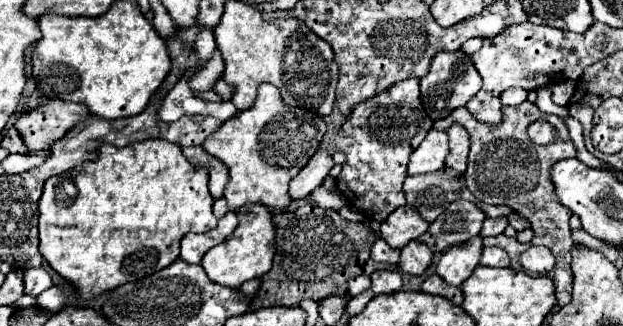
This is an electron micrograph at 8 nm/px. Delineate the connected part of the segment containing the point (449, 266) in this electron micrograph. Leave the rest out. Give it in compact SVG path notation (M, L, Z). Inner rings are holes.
M482 237L470 239L464 245L450 247L448 251L442 253L436 273L448 285L460 287L464 283L464 279L468 279L472 275L472 271L476 269L478 261L480 261L480 251L482 251Z

